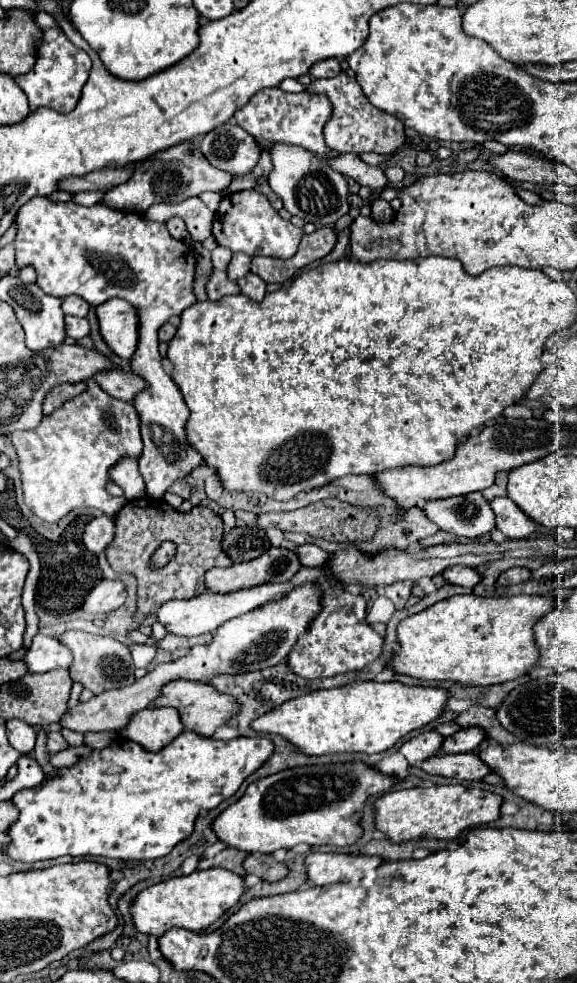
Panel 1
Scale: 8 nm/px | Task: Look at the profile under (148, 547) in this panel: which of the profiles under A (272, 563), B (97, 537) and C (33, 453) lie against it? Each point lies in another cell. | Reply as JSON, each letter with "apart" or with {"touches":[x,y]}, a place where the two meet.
{"A":{"touches":[208,571]},"B":{"touches":[114,534]},"C":{"touches":[120,509]}}

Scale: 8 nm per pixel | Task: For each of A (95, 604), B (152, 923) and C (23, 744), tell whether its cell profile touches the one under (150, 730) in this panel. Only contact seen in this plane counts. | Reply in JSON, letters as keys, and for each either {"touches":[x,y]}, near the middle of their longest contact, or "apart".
{"A":"apart","B":"apart","C":"apart"}

